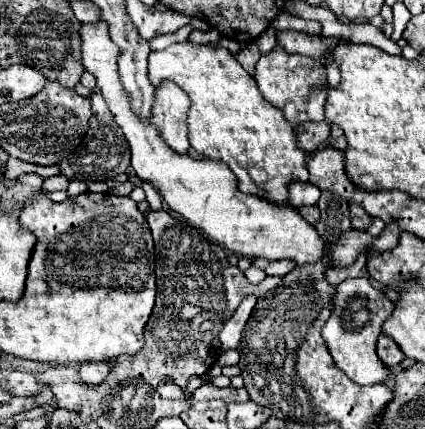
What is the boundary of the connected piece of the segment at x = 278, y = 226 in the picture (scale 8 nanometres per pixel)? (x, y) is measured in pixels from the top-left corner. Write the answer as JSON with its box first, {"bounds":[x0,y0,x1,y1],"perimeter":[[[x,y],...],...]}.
{"bounds":[81,24,399,268],"perimeter":[[[83,24],[81,28],[81,50],[83,50],[83,66],[97,78],[97,86],[101,88],[115,122],[119,122],[125,138],[131,146],[131,166],[135,174],[153,184],[159,190],[167,208],[177,214],[183,222],[201,228],[213,242],[223,244],[237,256],[245,258],[265,258],[265,260],[293,260],[297,266],[315,264],[323,258],[329,260],[331,268],[347,268],[351,266],[361,252],[385,252],[393,250],[399,244],[399,224],[391,220],[379,236],[371,236],[369,232],[349,230],[343,232],[333,244],[323,238],[315,226],[311,226],[289,202],[269,202],[267,198],[243,194],[237,190],[237,180],[227,164],[217,160],[193,160],[189,156],[179,156],[155,132],[151,122],[141,122],[131,108],[127,108],[127,94],[123,94],[123,86],[119,82],[117,72],[117,56],[119,50],[109,38],[107,24]]]}

